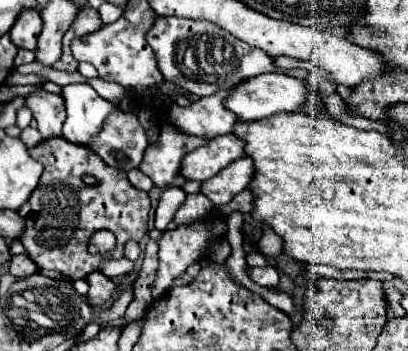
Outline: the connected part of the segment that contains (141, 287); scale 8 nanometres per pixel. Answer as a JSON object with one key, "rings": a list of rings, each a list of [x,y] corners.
{"rings":[[[149,240],[146,245],[146,253],[144,253],[144,263],[142,269],[138,273],[138,279],[134,281],[134,299],[126,309],[126,323],[120,327],[124,329],[134,321],[136,317],[142,315],[142,311],[146,311],[152,303],[152,287],[154,287],[154,279],[156,279],[156,271],[158,271],[158,243]]]}

